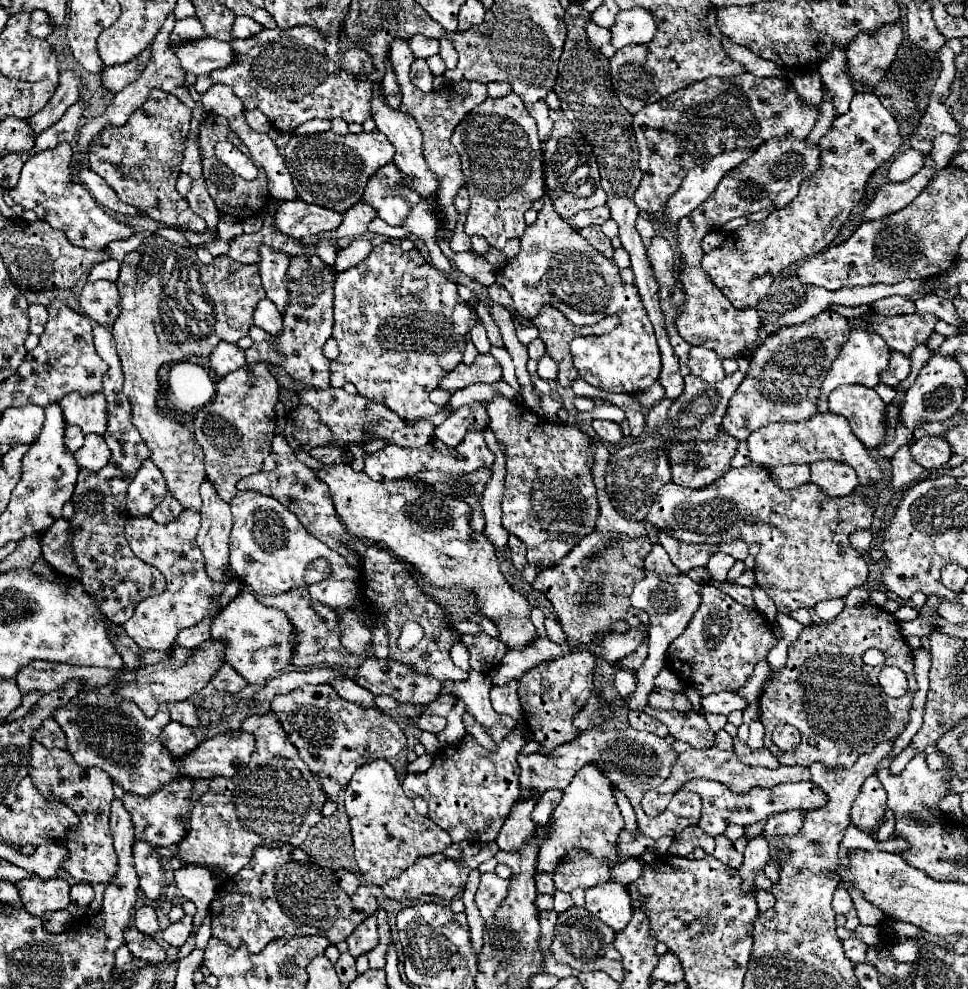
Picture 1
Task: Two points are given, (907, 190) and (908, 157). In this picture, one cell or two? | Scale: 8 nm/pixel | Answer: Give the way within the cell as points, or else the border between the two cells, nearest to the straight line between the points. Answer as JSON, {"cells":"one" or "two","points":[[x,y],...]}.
{"cells":"two","points":[[889,182],[901,183],[902,181],[907,181],[908,179],[911,179],[924,166],[925,154]]}

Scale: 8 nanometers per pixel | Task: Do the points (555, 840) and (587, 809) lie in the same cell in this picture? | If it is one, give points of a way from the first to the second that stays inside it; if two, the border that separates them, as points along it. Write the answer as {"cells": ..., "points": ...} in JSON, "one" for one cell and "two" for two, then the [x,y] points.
{"cells":"one","points":[[569,822]]}

